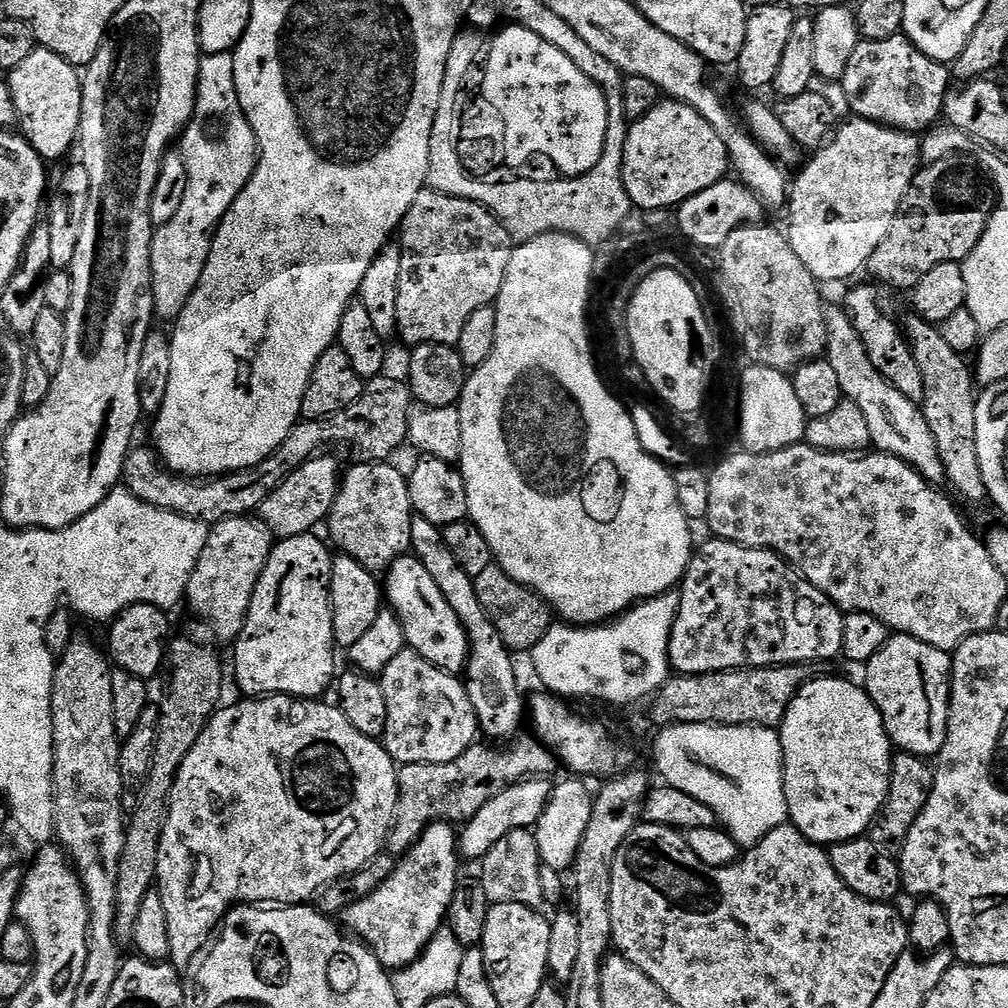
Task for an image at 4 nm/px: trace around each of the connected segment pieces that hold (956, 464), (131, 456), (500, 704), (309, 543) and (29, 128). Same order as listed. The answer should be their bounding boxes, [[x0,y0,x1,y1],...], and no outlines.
[[902,314,988,504],[123,374,414,526],[410,515,526,742],[234,534,338,698],[7,47,82,162]]

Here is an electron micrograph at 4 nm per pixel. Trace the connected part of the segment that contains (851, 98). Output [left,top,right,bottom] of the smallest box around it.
[838,34,950,134]

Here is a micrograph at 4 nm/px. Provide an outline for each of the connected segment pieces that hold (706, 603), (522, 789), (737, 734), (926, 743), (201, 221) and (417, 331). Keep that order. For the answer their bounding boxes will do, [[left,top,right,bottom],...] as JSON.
[[668,538,845,676],[458,778,553,861],[652,724,789,849],[863,634,952,756],[152,52,258,322],[396,187,514,346]]

